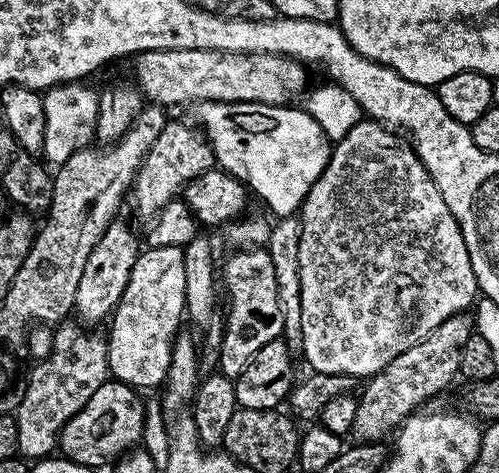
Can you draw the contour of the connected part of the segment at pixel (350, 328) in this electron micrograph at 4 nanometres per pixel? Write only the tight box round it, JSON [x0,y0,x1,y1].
[299,121,479,377]

